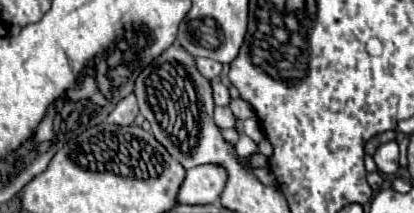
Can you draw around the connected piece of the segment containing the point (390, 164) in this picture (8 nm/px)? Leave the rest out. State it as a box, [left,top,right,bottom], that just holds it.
[374,142,398,174]

